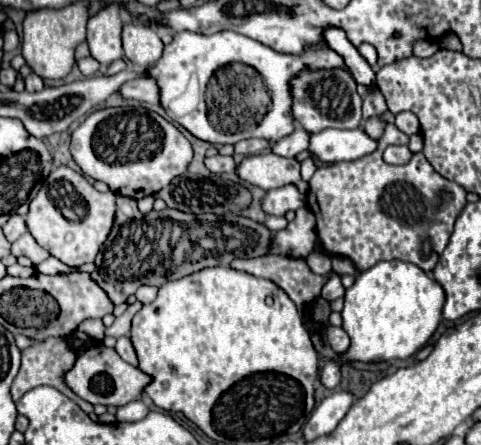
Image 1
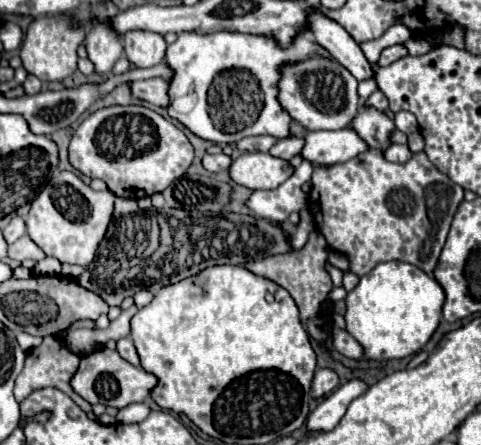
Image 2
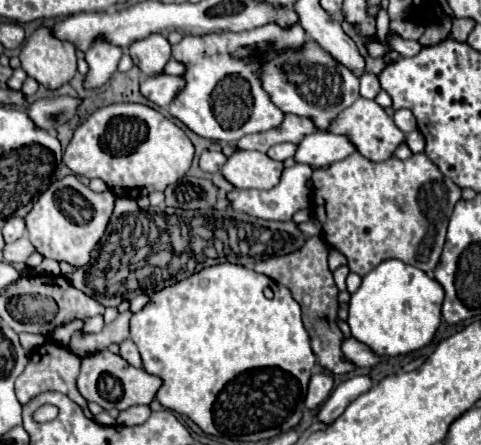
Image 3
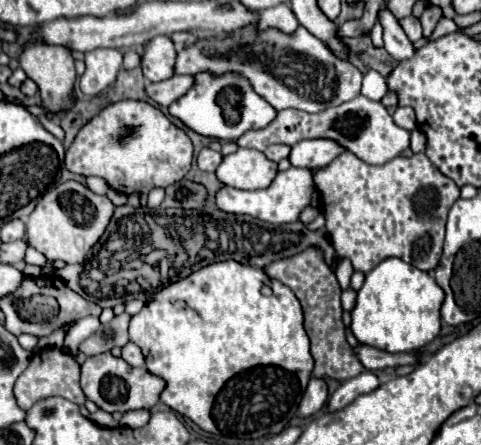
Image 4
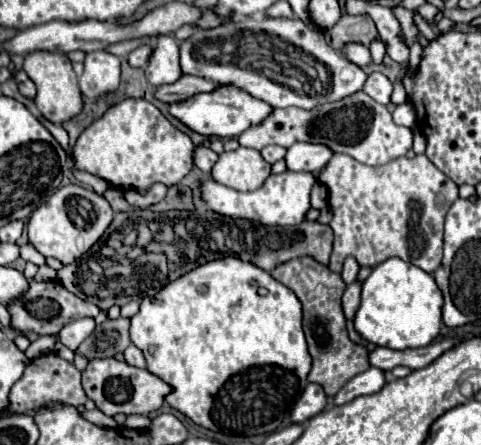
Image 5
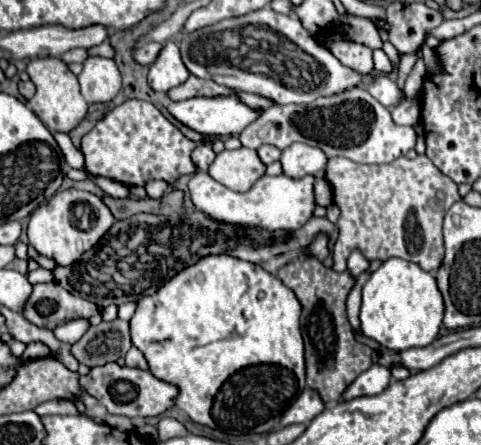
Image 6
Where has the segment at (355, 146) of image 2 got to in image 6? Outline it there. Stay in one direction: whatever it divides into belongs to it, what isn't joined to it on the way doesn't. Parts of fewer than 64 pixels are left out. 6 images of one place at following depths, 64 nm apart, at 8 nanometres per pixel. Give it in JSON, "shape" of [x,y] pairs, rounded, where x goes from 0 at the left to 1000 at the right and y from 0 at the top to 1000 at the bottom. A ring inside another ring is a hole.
{"shape":[[[607,324],[595,337],[586,337],[582,369],[586,387],[603,400],[632,400],[640,391],[661,391],[678,378],[682,355],[665,333],[649,333],[640,324]]]}

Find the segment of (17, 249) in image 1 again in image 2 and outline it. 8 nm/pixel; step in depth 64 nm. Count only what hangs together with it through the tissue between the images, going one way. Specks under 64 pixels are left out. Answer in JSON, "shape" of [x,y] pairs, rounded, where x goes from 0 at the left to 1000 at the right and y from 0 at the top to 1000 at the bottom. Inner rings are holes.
{"shape":[[[46,530],[42,539],[33,539],[29,548],[17,553],[17,580],[33,584],[33,589],[46,589],[54,580],[71,580],[71,584],[87,584],[96,571],[58,535],[58,530]]]}

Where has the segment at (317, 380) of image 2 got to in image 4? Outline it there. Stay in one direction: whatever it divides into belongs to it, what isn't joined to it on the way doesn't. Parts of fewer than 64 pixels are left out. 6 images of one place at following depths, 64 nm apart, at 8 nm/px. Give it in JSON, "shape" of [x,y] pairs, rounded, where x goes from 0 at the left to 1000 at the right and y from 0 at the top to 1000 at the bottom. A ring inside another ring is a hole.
{"shape":[[[649,849],[624,908],[620,908],[620,935],[640,939],[657,926],[665,926],[682,903],[682,863],[674,863],[674,854],[657,854]]]}

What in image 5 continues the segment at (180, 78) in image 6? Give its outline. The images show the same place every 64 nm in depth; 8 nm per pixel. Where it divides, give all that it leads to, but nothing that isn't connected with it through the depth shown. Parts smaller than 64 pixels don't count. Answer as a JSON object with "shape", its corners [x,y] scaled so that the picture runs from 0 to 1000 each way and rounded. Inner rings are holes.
{"shape":[[[333,81],[320,108],[324,117],[316,117],[316,135],[308,139],[308,153],[304,153],[308,184],[320,198],[366,184],[378,171],[366,90],[358,81]]]}

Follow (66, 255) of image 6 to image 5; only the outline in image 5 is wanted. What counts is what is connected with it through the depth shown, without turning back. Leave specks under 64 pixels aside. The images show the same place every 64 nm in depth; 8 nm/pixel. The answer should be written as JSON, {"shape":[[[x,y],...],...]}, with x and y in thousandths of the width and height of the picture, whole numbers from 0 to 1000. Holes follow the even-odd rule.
{"shape":[[[146,413],[121,422],[67,476],[58,494],[58,535],[62,548],[96,580],[108,575],[129,593],[150,593],[204,544],[204,535],[229,508],[233,490],[233,467],[216,440],[204,440],[200,431],[162,413]]]}

